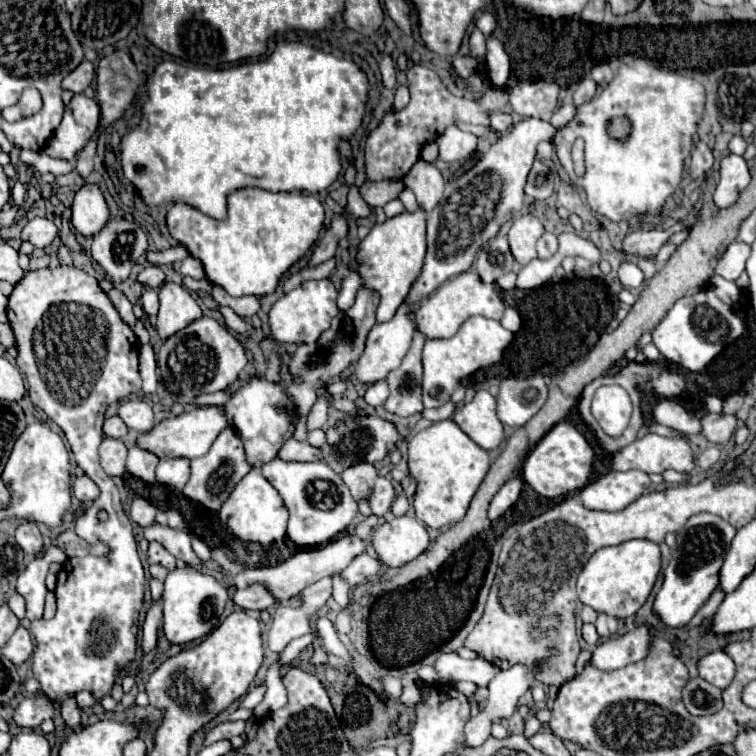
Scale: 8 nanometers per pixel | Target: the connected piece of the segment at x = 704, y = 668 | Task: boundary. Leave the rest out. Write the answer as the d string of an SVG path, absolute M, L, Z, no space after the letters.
M718 650L718 652L706 654L706 656L698 662L698 672L700 672L700 676L702 676L706 682L710 682L710 684L714 684L716 688L724 690L724 688L728 688L730 682L734 680L736 666L734 666L734 660L732 660L726 652Z

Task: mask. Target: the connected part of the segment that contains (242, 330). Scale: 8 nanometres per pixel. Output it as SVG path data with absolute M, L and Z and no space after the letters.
M220 308L220 314L224 316L224 320L226 320L226 326L232 330L232 332L236 332L236 334L240 334L240 336L250 336L252 334L252 328L246 324L246 320L244 318L240 318L234 310L230 310L230 308Z

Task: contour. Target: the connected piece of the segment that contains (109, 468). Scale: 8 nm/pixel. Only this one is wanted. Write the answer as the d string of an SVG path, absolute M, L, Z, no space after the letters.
M104 438L100 444L100 464L108 476L124 476L128 448L122 440Z

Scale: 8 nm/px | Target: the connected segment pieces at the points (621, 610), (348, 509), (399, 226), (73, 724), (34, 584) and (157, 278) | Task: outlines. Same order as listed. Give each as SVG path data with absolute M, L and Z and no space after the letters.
M628 540L618 546L606 546L592 554L578 576L578 598L582 604L592 606L614 618L628 618L638 612L646 602L656 576L660 572L660 548L648 540Z
M274 458L264 464L260 472L284 500L290 514L288 538L298 546L326 546L334 536L352 524L358 512L358 504L350 496L348 486L324 462L284 462Z
M418 208L414 214L400 214L396 218L388 218L382 224L376 224L370 234L360 242L356 252L358 274L362 278L362 286L376 290L380 294L380 304L376 310L376 322L388 322L398 306L404 302L410 292L414 280L418 278L426 254L426 214Z
M68 698L62 702L62 710L60 710L62 718L64 718L64 724L68 728L78 728L80 726L80 708L76 706L76 700L74 698Z
M48 546L44 548L42 556L36 556L26 570L20 574L16 592L24 596L26 600L26 618L28 620L38 620L42 618L44 612L44 598L46 598L46 584L44 578L48 574L48 566L52 562L66 562L68 556L58 548L58 546Z
M148 266L138 274L138 282L142 282L144 286L150 286L150 288L156 290L166 282L166 274L158 266Z

